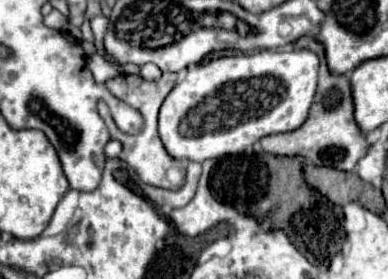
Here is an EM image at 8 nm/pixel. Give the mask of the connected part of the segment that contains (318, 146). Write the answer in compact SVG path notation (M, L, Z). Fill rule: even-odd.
M306 35L296 41L296 47L310 49L320 57L318 91L314 97L314 105L310 109L310 117L306 119L306 125L302 125L302 129L296 129L294 133L278 133L278 135L264 137L260 141L260 145L270 155L278 155L278 157L300 155L318 167L334 167L340 171L352 171L354 165L366 155L368 143L366 143L366 137L362 137L362 133L358 133L358 125L354 125L354 117L352 117L354 105L352 105L352 97L350 97L350 81L346 75L342 75L342 77L330 75L330 71L326 67L326 59L324 59L324 49L316 39Z

